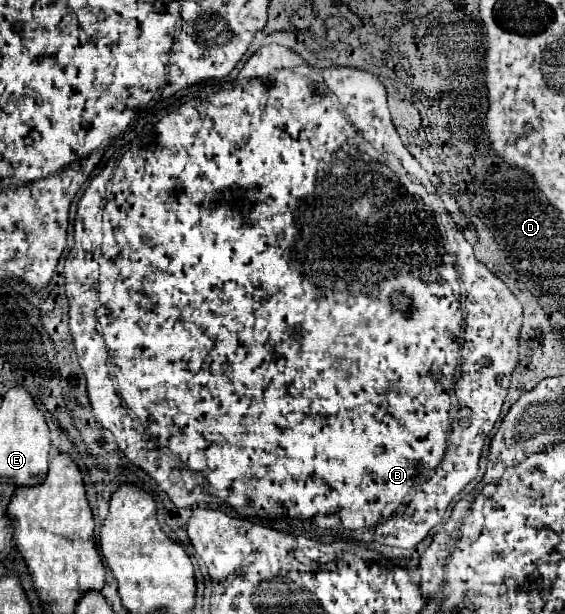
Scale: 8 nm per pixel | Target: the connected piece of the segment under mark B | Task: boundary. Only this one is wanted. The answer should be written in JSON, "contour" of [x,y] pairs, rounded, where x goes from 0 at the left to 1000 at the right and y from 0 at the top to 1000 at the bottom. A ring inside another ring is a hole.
{"contour":[[[478,72],[478,75],[464,75],[464,78],[460,78],[460,81],[453,81],[453,85],[450,85],[450,88],[446,88],[446,91],[442,91],[442,98],[439,98],[439,101],[435,101],[435,104],[432,104],[432,111],[428,111],[428,121],[425,121],[425,124],[428,124],[428,127],[432,127],[432,130],[439,130],[439,127],[464,127],[464,124],[474,124],[474,121],[478,121],[478,117],[485,117],[485,114],[499,114],[499,117],[492,117],[492,121],[488,121],[488,127],[485,127],[485,130],[481,130],[481,134],[478,134],[478,130],[467,130],[467,134],[457,134],[457,130],[453,130],[453,134],[428,134],[428,137],[421,137],[421,140],[418,140],[418,143],[407,143],[407,147],[393,147],[393,150],[382,150],[382,153],[372,153],[372,156],[368,156],[368,160],[343,160],[343,163],[333,163],[333,166],[329,166],[329,169],[322,169],[322,173],[319,173],[319,176],[308,176],[308,179],[304,179],[304,182],[301,182],[301,186],[297,186],[297,189],[287,189],[287,192],[283,192],[283,195],[280,195],[280,199],[276,199],[276,202],[273,202],[273,205],[269,205],[269,212],[262,212],[262,215],[255,215],[255,218],[244,218],[244,221],[241,221],[241,225],[237,225],[237,228],[234,228],[234,231],[230,231],[230,235],[227,235],[227,238],[223,238],[223,241],[219,241],[219,244],[212,244],[212,248],[209,248],[209,251],[205,251],[205,252],[200,252],[200,254],[198,254],[198,256],[196,256],[196,257],[195,257],[195,259],[193,259],[193,261],[191,261],[191,262],[193,262],[193,264],[191,264],[191,267],[186,267],[186,269],[184,269],[184,270],[182,270],[182,274],[181,274],[181,280],[177,280],[177,283],[173,283],[173,287],[170,287],[170,290],[166,290],[166,293],[163,293],[163,296],[159,296],[159,303],[156,303],[156,306],[152,306],[152,309],[149,309],[149,319],[145,319],[145,322],[142,322],[142,329],[138,329],[138,349],[135,349],[135,358],[131,358],[131,404],[127,404],[127,407],[124,407],[124,410],[120,410],[120,417],[117,417],[117,466],[113,466],[113,469],[117,469],[117,482],[120,482],[120,492],[124,492],[124,518],[120,518],[120,534],[124,534],[124,544],[127,544],[127,554],[131,554],[131,567],[135,567],[135,577],[138,577],[138,590],[142,590],[142,599],[145,599],[145,603],[149,603],[149,609],[152,609],[152,622],[156,622],[156,625],[152,625],[152,635],[156,635],[156,651],[159,651],[159,664],[163,664],[163,674],[166,674],[166,681],[170,681],[170,684],[173,684],[173,687],[177,687],[177,691],[181,691],[181,694],[184,694],[184,697],[188,697],[188,700],[195,700],[195,704],[198,704],[198,707],[202,707],[202,717],[205,717],[205,723],[209,723],[209,730],[212,730],[212,736],[216,736],[216,739],[219,739],[219,743],[223,743],[223,749],[227,749],[227,752],[230,752],[230,756],[237,756],[237,759],[241,759],[241,762],[248,762],[248,765],[255,765],[255,769],[258,769],[258,772],[262,772],[262,775],[269,775],[269,779],[273,779],[273,782],[276,782],[276,788],[280,788],[280,792],[283,792],[283,795],[287,795],[287,798],[290,798],[290,801],[294,801],[294,805],[297,805],[297,811],[301,811],[301,814],[304,814],[304,818],[308,818],[308,821],[312,821],[312,827],[329,827],[329,824],[340,824],[340,821],[354,821],[354,818],[372,818],[372,808],[368,808],[368,805],[365,805],[365,801],[358,801],[358,792],[368,792],[368,801],[372,801],[372,805],[379,805],[379,808],[386,808],[386,811],[389,811],[389,814],[393,814],[393,818],[400,818],[400,821],[407,821],[407,824],[411,824],[411,827],[421,827],[421,824],[435,824],[435,821],[446,821],[446,824],[450,824],[450,827],[453,827],[453,831],[460,831],[460,834],[464,834],[464,837],[467,837],[467,840],[471,840],[471,847],[474,847],[474,850],[481,850],[481,853],[485,853],[485,857],[499,857],[499,863],[506,863],[506,866],[527,866],[527,863],[542,863],[542,866],[552,866],[552,863],[549,863],[549,860],[545,860],[545,857],[549,857],[549,853],[552,853],[552,857],[559,857],[559,860],[563,860],[563,863],[556,863],[556,866],[566,866],[566,863],[581,863],[581,860],[595,860],[595,863],[602,863],[602,860],[609,860],[609,863],[637,863],[637,860],[644,860],[644,857],[648,857],[648,863],[644,863],[644,866],[641,866],[641,876],[644,876],[644,879],[665,879],[665,883],[673,883],[673,886],[687,886],[687,889],[697,889],[697,893],[733,893],[733,889],[736,889],[736,886],[740,886],[740,883],[747,883],[747,879],[750,879],[750,876],[754,876],[754,870],[758,870],[758,866],[761,866],[761,860],[768,860],[768,857],[772,857],[772,853],[775,853],[775,850],[779,850],[779,847],[782,847],[782,844],[786,844],[786,834],[789,834],[789,827],[793,827],[793,821],[796,821],[796,818],[800,818],[800,811],[804,811],[804,808],[807,808],[807,805],[811,805],[811,801],[814,801],[814,798],[818,798],[818,795],[821,795],[821,792],[825,792],[825,788],[828,788],[828,785],[832,785],[832,782],[839,782],[839,775],[842,775],[842,772],[846,772],[846,749],[850,749],[850,736],[853,736],[853,726],[857,726],[857,725],[858,725],[858,723],[860,723],[860,717],[867,717],[867,707],[871,707],[871,700],[874,700],[874,691],[878,691],[878,684],[881,684],[881,681],[885,681],[885,671],[888,671],[888,658],[892,658],[892,648],[896,648],[896,638],[899,638],[899,625],[903,625],[903,612],[906,612],[906,606],[910,606],[910,599],[913,599],[913,590],[917,590],[917,541],[920,541],[920,531],[924,531],[924,498],[920,498],[920,492],[917,492],[917,489],[913,489],[913,482],[910,482],[910,479],[906,479],[906,476],[903,476],[903,472],[899,472],[899,466],[896,466],[896,463],[892,463],[892,459],[888,459],[888,456],[885,456],[885,453],[878,453],[878,450],[874,450],[874,446],[871,446],[871,443],[867,443],[867,440],[864,440],[864,436],[860,436],[860,433],[857,433],[857,430],[853,430],[853,427],[846,427],[846,423],[842,423],[842,417],[839,417],[839,410],[835,410],[835,401],[832,401],[832,397],[828,397],[828,394],[825,394],[825,389],[823,389],[823,388],[821,388],[821,384],[819,384],[819,381],[818,381],[818,378],[814,378],[814,375],[811,375],[811,371],[809,371],[809,370],[807,370],[807,365],[805,365],[805,363],[804,363],[804,358],[800,358],[800,355],[796,355],[796,349],[793,349],[793,342],[789,342],[789,339],[786,339],[786,329],[782,329],[782,326],[779,326],[779,319],[775,319],[775,316],[772,316],[772,313],[770,313],[770,306],[768,306],[768,303],[766,303],[766,300],[765,300],[765,298],[763,298],[763,296],[761,296],[761,293],[759,293],[759,290],[758,290],[758,287],[754,287],[754,280],[750,280],[750,277],[747,277],[747,274],[743,274],[743,267],[740,267],[740,264],[736,264],[736,261],[733,261],[733,254],[729,254],[729,251],[726,251],[726,248],[722,248],[722,244],[715,244],[715,238],[712,238],[712,228],[708,228],[708,221],[704,221],[704,215],[701,215],[701,208],[697,208],[697,202],[694,202],[694,195],[690,195],[690,179],[687,179],[687,169],[683,169],[683,143],[680,143],[680,137],[676,137],[676,134],[673,134],[673,130],[669,130],[669,127],[665,127],[665,124],[658,124],[658,121],[655,121],[655,117],[641,117],[641,114],[630,114],[630,111],[584,111],[584,114],[568,114],[568,112],[566,112],[566,111],[559,111],[559,109],[554,109],[554,107],[545,107],[545,104],[542,104],[542,101],[538,101],[538,98],[535,98],[535,94],[531,94],[531,91],[527,91],[527,88],[517,88],[517,81],[510,81],[510,78],[503,78],[503,75],[492,75],[492,72]],[[400,332],[471,332],[471,339],[400,339]],[[177,394],[181,394],[181,397],[179,397],[179,401],[177,401],[177,466],[173,466],[173,397],[177,397]],[[317,757],[322,757],[322,759],[324,759],[324,762],[326,762],[326,761],[327,761],[327,759],[329,759],[329,762],[336,762],[336,765],[340,765],[340,769],[347,769],[347,772],[350,772],[350,775],[358,775],[358,792],[354,792],[354,788],[350,788],[350,782],[343,782],[343,772],[340,772],[340,769],[322,769],[322,775],[319,775],[319,782],[315,782],[315,785],[304,785],[304,782],[301,782],[301,772],[304,772],[304,765],[308,765],[308,762],[312,762],[312,759],[317,759]]]}

